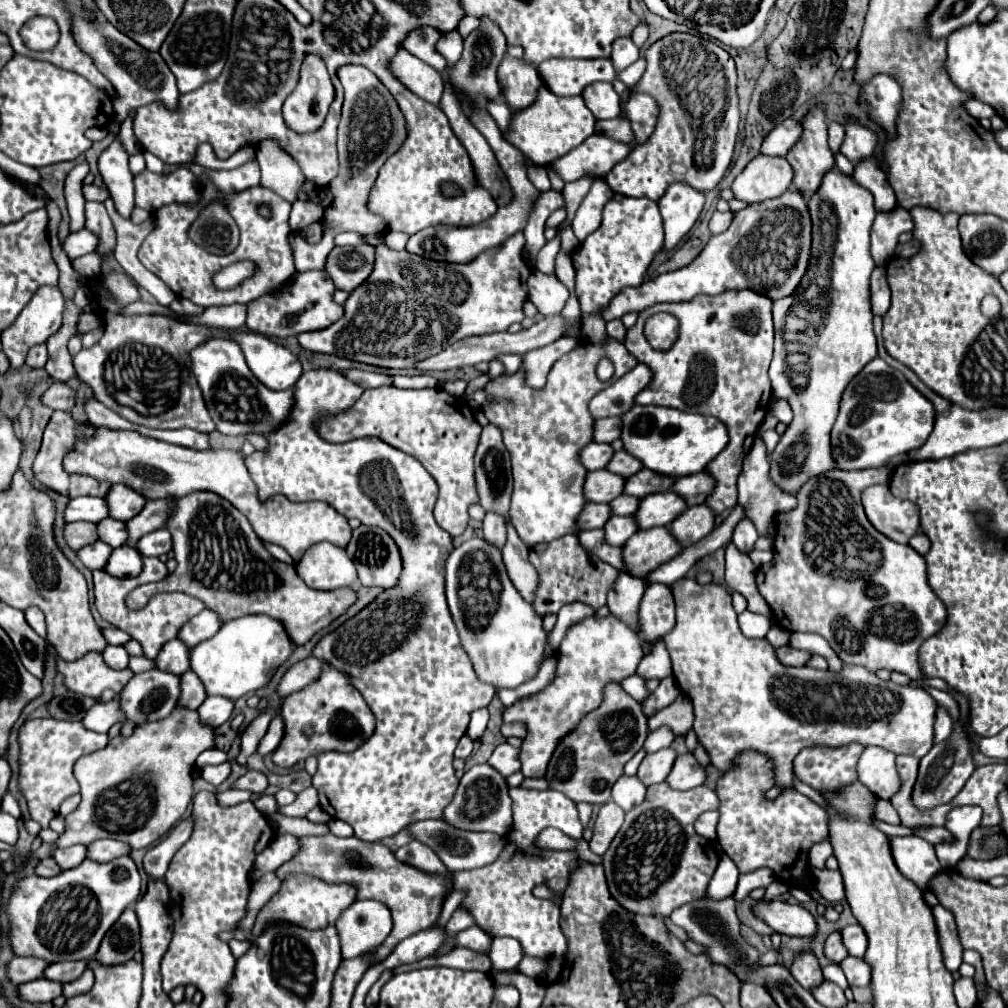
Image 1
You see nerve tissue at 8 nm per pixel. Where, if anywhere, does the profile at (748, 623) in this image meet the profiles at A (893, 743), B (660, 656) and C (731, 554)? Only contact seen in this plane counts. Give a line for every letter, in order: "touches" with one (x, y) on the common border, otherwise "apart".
A: touches (743, 633)
B: apart
C: touches (759, 614)

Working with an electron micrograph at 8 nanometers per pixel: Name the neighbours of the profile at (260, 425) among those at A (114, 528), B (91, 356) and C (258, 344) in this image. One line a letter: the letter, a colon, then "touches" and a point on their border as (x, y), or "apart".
A: apart
B: touches (199, 385)
C: touches (251, 370)

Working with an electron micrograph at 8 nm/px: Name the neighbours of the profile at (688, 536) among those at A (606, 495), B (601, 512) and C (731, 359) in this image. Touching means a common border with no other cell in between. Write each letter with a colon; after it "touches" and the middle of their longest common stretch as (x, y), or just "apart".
A: apart
B: apart
C: touches (711, 508)

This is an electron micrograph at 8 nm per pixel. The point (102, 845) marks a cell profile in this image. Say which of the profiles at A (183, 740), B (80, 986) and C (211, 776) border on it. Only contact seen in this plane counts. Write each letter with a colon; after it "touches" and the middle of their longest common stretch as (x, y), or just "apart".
A: touches (112, 838)
B: apart
C: apart

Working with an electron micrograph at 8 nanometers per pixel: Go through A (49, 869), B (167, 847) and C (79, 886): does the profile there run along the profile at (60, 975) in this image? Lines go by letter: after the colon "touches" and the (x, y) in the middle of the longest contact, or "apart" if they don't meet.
A: apart
B: apart
C: touches (69, 960)

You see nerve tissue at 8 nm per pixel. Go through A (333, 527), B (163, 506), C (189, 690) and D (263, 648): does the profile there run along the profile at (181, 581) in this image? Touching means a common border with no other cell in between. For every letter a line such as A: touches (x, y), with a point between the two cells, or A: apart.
A: touches (229, 502)
B: touches (171, 512)
C: apart
D: touches (269, 616)

